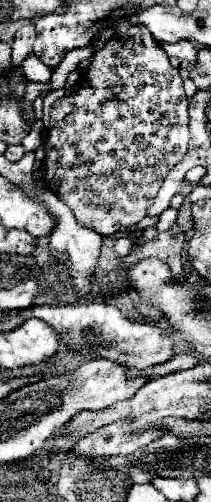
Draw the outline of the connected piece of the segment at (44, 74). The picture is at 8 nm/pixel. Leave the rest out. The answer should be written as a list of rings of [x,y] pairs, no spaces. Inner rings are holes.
[[[35,55],[27,57],[27,61],[21,65],[21,71],[29,81],[37,81],[37,83],[51,81],[51,69],[47,69],[47,65],[43,65]]]

